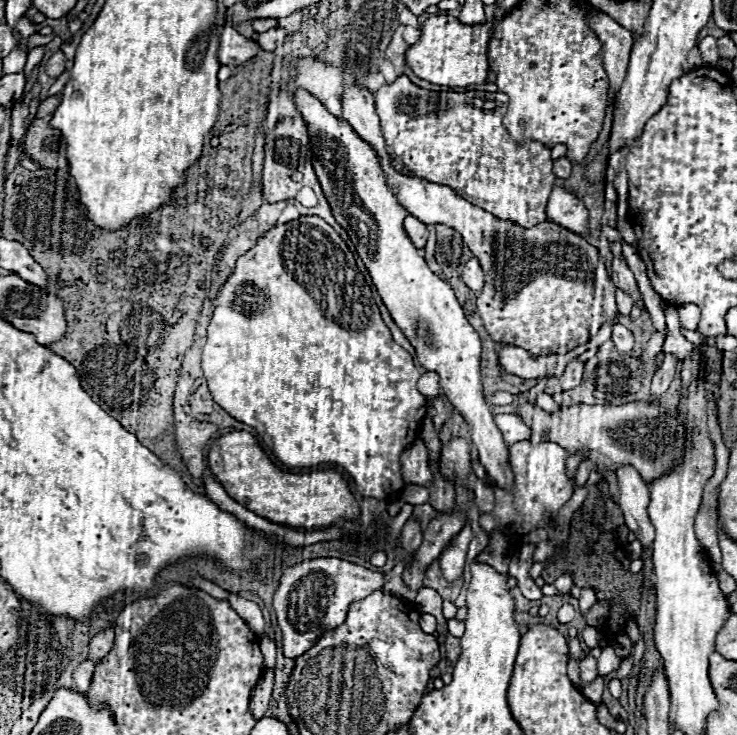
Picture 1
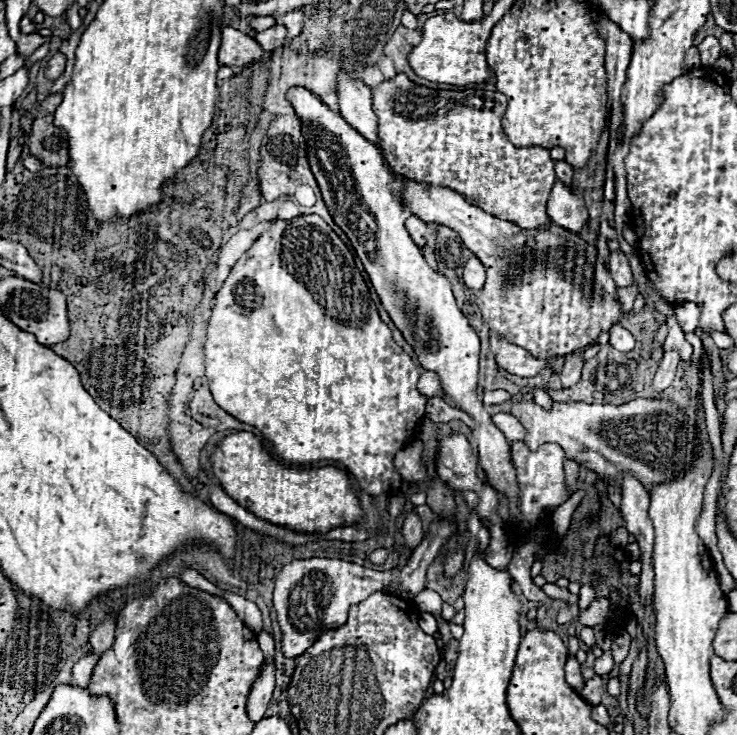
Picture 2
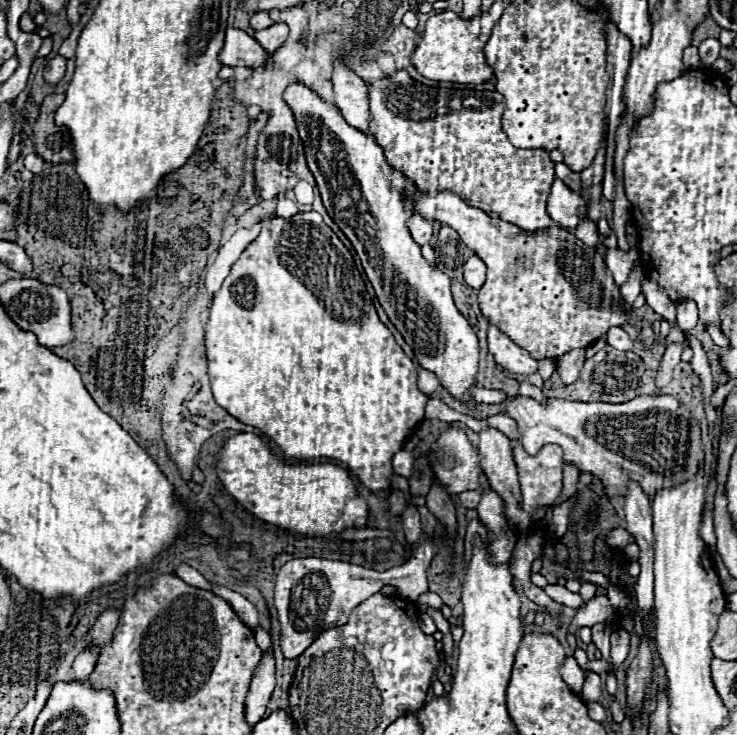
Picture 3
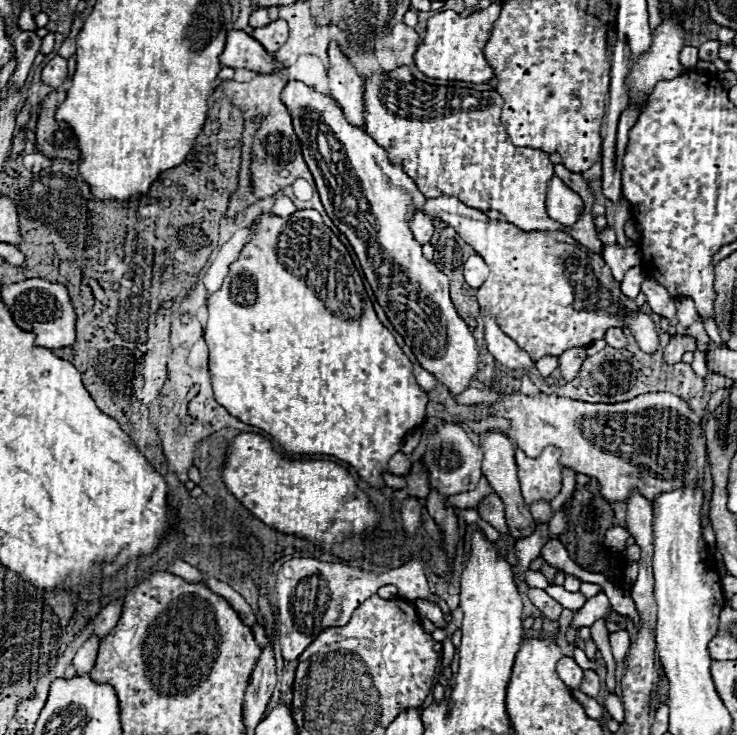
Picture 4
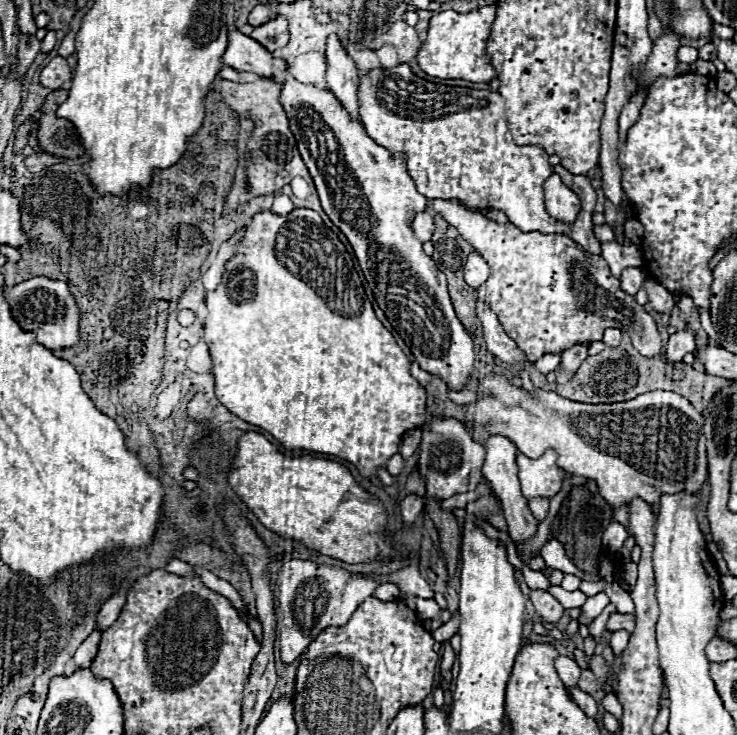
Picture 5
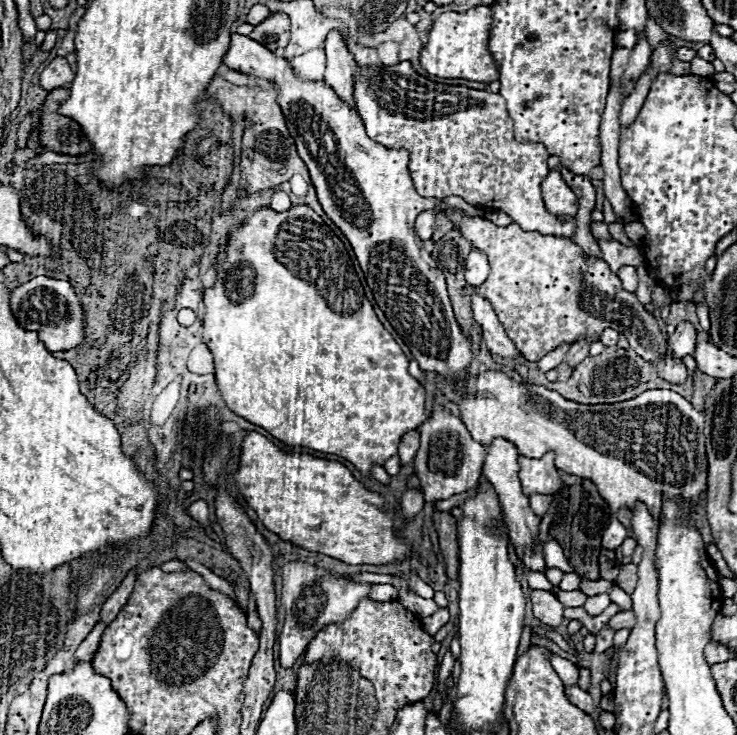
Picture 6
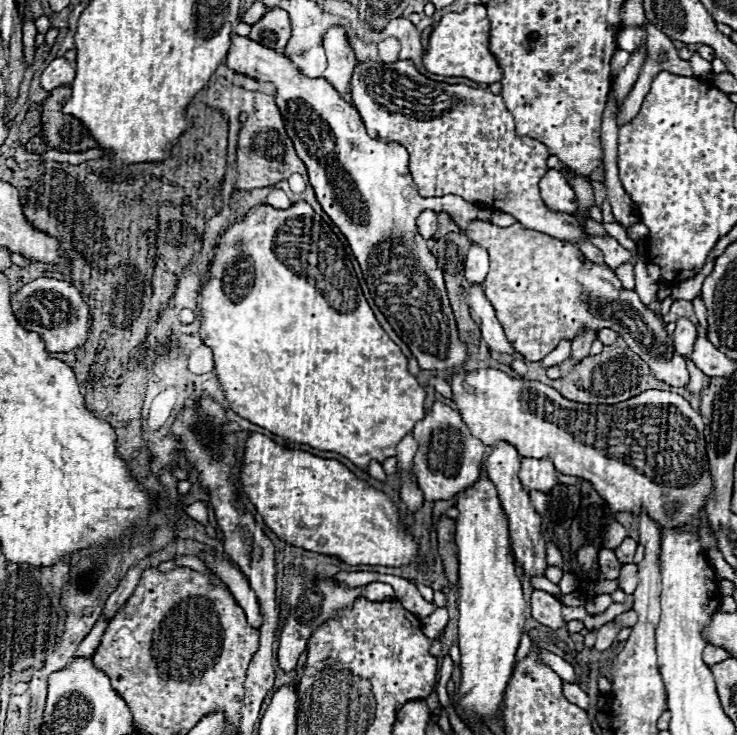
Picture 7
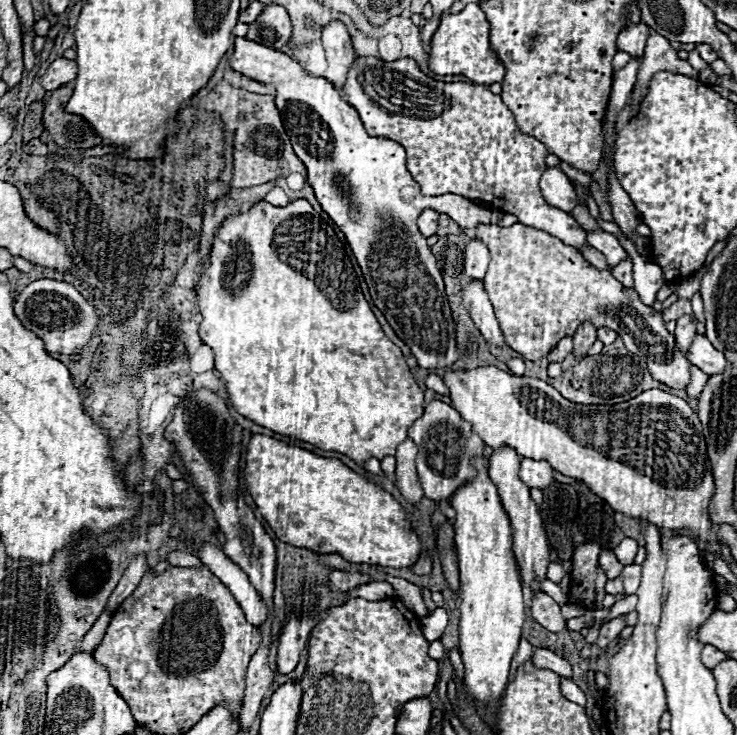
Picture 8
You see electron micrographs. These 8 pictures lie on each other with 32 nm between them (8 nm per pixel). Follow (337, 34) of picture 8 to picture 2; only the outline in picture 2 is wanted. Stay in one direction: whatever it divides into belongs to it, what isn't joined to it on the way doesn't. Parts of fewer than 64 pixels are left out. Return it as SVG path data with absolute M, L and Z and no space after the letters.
M340 72L338 76L338 104L344 120L356 128L366 140L376 144L382 152L378 138L378 118L372 110L372 92L362 82Z

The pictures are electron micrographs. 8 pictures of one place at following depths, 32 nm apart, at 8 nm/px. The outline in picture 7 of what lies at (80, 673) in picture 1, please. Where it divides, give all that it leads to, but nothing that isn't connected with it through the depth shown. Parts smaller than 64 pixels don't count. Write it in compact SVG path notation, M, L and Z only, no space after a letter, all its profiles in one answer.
M100 618L98 624L94 624L92 632L86 636L86 640L82 640L82 644L78 646L76 656L80 656L80 658L92 658L94 652L96 652L96 648L98 648L98 644L100 644L100 638L102 638L106 626L108 626L108 622L104 618Z

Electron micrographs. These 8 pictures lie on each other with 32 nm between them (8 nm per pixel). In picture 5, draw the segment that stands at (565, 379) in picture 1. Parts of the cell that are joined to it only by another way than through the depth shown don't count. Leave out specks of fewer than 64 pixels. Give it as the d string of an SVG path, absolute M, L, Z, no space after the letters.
M578 344L578 346L572 346L568 350L562 352L562 368L566 372L568 378L572 378L578 370L578 366L582 364L582 360L588 356L588 344Z

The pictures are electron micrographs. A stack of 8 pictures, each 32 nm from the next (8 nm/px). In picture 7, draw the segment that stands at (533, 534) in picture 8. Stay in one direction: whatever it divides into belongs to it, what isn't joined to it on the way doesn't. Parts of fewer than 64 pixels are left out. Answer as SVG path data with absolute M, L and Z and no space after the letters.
M500 440L498 444L492 446L492 452L486 456L484 462L484 470L486 476L492 480L492 484L498 490L500 496L500 504L504 508L504 514L508 518L508 528L510 528L510 540L512 540L512 548L514 548L514 556L516 562L524 568L526 576L532 574L544 574L548 564L546 564L546 542L542 538L540 532L540 516L534 512L532 504L530 504L530 496L528 492L522 488L520 478L518 478L518 470L520 470L520 454L516 452L516 448L504 440Z

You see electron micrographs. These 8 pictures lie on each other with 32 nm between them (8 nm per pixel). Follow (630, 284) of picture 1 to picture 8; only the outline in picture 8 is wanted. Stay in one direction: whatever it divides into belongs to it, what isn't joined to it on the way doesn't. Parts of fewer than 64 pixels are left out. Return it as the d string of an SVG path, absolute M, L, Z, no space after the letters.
M590 232L588 234L588 242L598 248L604 256L606 256L606 262L610 264L610 268L614 268L616 264L620 264L622 260L628 258L628 252L620 246L620 242L608 234L608 232Z

